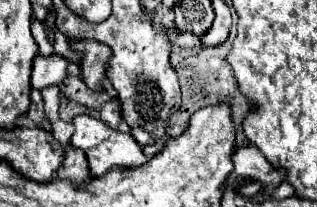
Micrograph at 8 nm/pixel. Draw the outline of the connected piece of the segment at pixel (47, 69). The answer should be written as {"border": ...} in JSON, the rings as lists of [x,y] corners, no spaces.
{"border":[[[38,55],[32,67],[32,89],[44,89],[50,85],[58,85],[66,79],[68,75],[68,61],[60,55],[50,55],[50,57],[42,57]]]}

